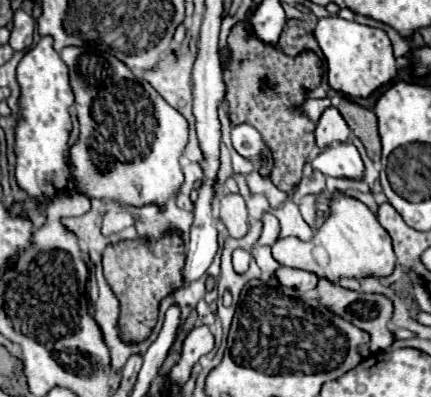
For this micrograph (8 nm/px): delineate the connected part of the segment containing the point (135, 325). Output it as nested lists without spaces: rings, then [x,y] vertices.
[[[168,232],[154,244],[146,244],[142,238],[136,238],[118,240],[106,246],[102,254],[102,270],[112,292],[120,300],[120,336],[124,336],[124,340],[138,344],[150,336],[158,320],[162,298],[184,286],[184,260],[186,248],[182,244],[180,232]]]

